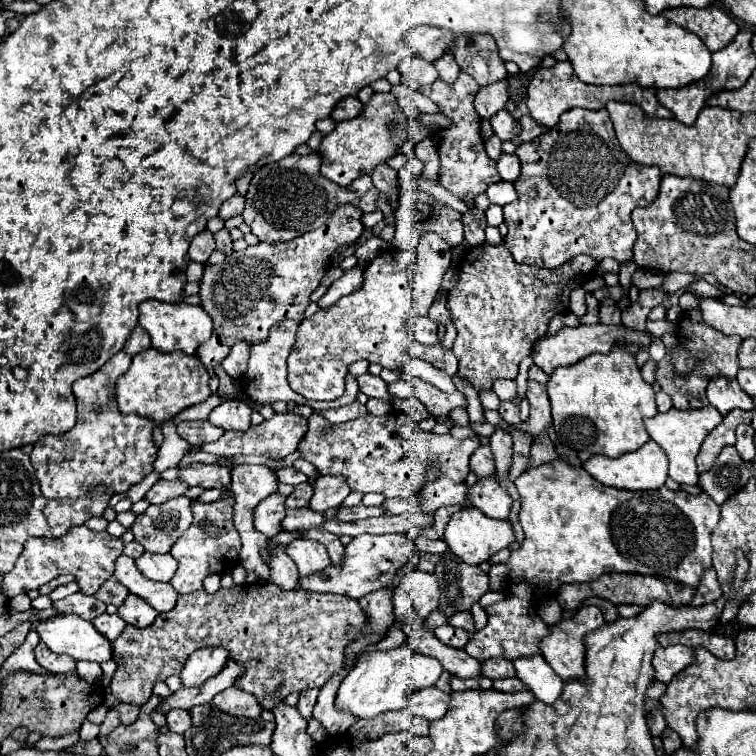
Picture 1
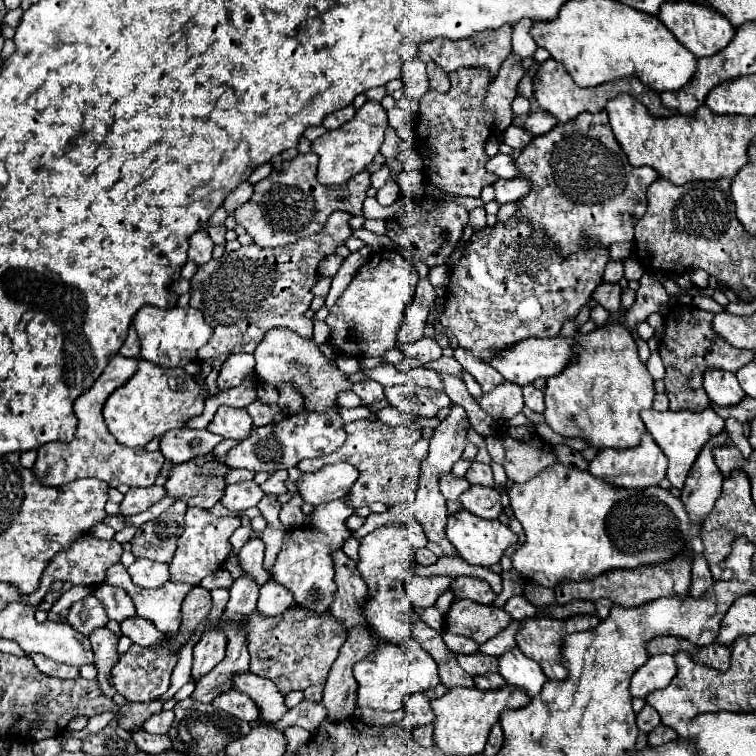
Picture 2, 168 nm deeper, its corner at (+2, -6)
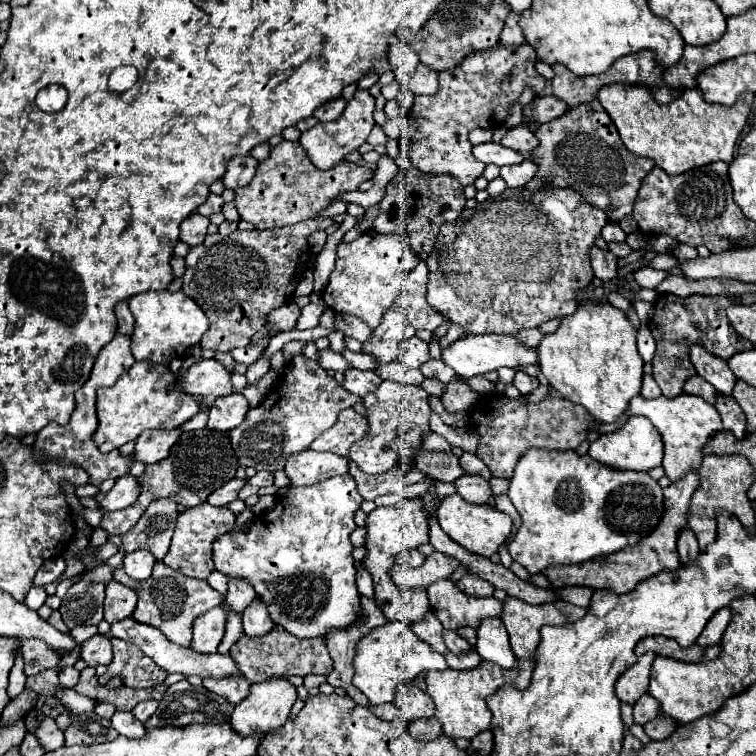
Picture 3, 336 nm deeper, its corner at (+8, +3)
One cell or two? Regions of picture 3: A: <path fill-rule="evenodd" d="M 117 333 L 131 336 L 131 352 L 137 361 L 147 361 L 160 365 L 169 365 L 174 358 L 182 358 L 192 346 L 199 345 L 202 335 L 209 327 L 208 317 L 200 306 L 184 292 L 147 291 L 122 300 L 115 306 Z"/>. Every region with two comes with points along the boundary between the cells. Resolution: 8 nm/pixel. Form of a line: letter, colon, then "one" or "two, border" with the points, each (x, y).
A: two, border (129, 299), (128, 309), (134, 321), (131, 335)

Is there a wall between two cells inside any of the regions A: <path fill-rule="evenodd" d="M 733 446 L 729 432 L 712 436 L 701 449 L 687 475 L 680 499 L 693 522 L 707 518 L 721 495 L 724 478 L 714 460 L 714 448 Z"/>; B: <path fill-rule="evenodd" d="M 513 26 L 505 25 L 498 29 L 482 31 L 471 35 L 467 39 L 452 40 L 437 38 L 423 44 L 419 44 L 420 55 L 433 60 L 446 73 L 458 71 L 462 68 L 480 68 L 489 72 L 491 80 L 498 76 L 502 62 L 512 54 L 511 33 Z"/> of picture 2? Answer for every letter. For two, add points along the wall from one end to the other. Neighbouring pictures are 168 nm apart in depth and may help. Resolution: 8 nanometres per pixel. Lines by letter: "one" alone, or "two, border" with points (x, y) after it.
A: one
B: one

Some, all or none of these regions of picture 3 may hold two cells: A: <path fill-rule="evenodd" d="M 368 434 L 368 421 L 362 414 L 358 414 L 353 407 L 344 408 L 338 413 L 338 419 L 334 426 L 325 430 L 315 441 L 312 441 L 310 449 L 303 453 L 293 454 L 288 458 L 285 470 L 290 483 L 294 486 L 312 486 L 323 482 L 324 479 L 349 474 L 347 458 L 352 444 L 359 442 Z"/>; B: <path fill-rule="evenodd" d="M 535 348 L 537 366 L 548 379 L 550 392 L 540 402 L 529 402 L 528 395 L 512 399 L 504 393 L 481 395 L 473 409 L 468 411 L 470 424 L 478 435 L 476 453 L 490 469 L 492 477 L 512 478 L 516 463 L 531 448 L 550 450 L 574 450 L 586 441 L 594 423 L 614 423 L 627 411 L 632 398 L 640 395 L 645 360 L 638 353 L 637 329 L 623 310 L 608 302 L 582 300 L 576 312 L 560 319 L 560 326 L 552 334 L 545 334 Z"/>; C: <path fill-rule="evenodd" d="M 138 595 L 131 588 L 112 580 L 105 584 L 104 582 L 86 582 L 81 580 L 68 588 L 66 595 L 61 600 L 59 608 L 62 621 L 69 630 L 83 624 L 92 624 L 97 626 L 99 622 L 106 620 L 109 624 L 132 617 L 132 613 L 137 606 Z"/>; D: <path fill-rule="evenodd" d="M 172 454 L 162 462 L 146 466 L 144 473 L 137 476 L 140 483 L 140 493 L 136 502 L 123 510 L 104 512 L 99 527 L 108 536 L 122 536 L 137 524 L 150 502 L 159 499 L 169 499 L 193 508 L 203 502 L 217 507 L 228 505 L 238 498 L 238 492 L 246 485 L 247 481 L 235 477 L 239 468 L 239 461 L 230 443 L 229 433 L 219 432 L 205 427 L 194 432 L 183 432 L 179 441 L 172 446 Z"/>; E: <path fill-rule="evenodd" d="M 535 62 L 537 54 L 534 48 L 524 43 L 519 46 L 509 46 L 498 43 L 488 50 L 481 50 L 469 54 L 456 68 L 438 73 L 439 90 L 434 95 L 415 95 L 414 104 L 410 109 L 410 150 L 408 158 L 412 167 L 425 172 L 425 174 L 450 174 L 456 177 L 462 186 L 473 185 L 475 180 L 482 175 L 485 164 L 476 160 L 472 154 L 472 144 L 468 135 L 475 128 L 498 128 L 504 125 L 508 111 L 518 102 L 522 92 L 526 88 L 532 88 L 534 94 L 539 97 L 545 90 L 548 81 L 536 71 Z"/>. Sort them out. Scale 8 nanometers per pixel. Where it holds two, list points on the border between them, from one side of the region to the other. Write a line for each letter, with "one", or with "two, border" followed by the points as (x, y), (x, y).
A: two, border (310, 449), (331, 451), (346, 457)
B: two, border (550, 388), (556, 390), (566, 400), (580, 404), (596, 421)
C: two, border (106, 584), (102, 604), (103, 619)
D: two, border (234, 477), (218, 487), (207, 500)
E: one

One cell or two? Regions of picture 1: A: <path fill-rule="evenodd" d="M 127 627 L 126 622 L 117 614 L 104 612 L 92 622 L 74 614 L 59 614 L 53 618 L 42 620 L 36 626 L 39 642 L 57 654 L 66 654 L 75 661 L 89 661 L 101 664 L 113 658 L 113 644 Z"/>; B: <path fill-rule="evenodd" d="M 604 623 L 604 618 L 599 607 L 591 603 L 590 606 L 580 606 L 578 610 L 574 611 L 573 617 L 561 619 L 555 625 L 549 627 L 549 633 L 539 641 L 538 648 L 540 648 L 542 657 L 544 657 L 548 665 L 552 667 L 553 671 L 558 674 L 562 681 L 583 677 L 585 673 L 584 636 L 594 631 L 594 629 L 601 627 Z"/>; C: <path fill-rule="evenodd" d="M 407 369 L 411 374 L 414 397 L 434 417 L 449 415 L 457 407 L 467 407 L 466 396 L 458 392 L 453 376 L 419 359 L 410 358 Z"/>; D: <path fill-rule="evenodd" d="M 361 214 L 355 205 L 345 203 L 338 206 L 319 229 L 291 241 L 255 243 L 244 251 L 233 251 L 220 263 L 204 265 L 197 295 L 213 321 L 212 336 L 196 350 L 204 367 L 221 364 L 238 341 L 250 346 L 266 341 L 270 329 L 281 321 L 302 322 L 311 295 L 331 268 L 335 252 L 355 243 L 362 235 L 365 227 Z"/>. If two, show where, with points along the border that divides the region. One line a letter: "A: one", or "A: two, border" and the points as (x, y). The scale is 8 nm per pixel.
A: two, border (91, 622), (101, 634), (112, 644)
B: one
C: two, border (412, 378), (419, 377), (446, 392), (456, 390)
D: one

